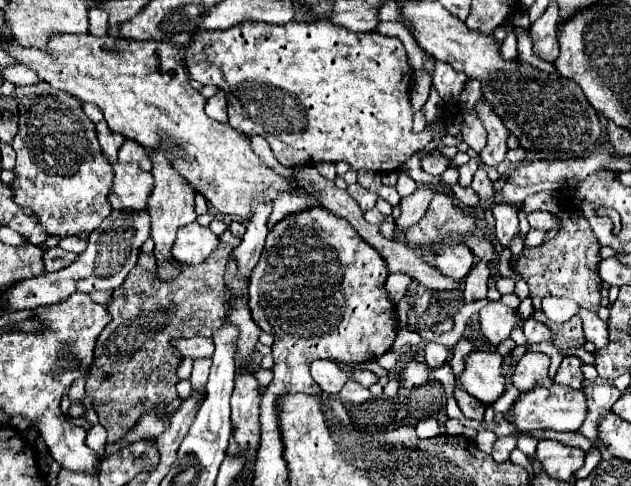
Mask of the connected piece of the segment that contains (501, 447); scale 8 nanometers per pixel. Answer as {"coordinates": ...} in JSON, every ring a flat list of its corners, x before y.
{"coordinates":[[502,436,502,438,498,438,494,448,492,448,492,458,496,462,504,462,510,456,510,452,514,450,514,446,516,446,514,436]]}

